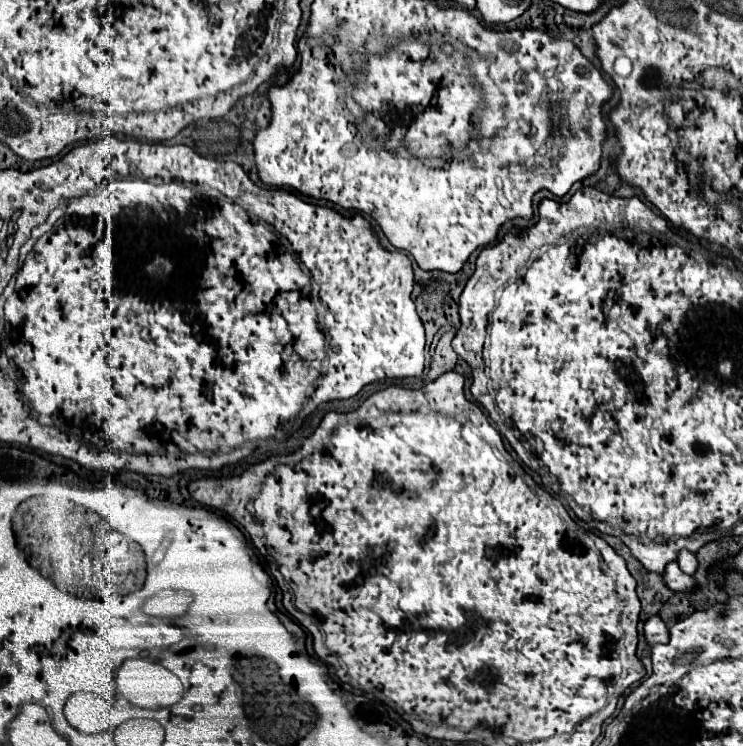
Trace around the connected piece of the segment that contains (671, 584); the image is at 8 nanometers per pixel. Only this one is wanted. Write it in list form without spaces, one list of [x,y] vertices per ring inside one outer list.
[[[672,562],[672,564],[666,566],[664,582],[674,592],[696,592],[696,588],[698,588],[696,580],[692,576],[684,574],[676,562]]]

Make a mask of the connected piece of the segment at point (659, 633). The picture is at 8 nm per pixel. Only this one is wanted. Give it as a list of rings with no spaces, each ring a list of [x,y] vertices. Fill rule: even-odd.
[[[652,616],[646,622],[644,632],[646,632],[646,642],[648,644],[658,644],[658,642],[670,640],[670,630],[668,630],[668,626],[664,624],[664,620],[660,616]]]

